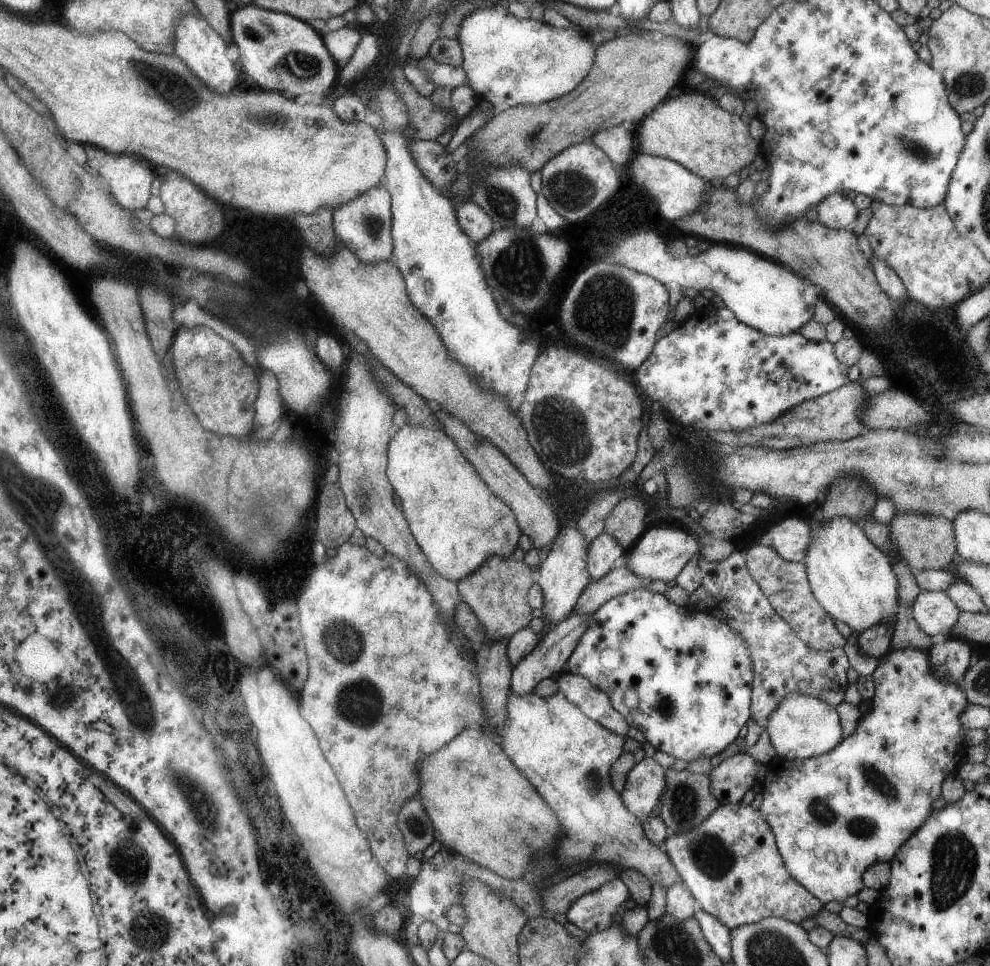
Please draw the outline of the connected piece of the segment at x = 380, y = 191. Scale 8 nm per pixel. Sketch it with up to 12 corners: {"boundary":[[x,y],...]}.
{"boundary":[[391,191],[333,210],[337,240],[368,264],[394,257]]}

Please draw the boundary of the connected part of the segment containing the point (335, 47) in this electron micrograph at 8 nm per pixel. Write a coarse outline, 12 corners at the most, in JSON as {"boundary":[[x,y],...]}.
{"boundary":[[348,24],[324,35],[340,68],[348,64],[362,34]]}

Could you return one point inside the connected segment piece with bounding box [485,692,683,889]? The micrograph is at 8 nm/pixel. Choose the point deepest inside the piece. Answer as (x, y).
(569, 756)

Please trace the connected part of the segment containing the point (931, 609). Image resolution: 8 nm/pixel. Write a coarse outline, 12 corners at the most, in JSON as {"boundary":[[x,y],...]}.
{"boundary":[[920,591],[912,602],[918,626],[948,638],[961,610],[946,591]]}

